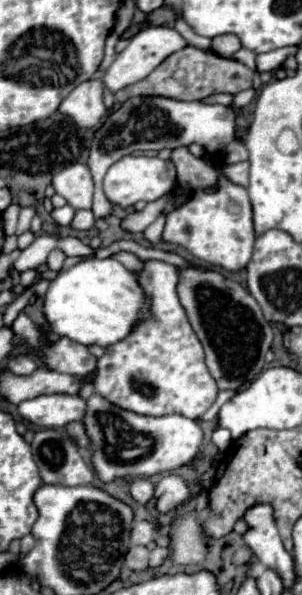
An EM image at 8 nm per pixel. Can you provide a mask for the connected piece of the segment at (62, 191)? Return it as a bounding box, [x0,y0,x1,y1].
[52,163,92,209]

